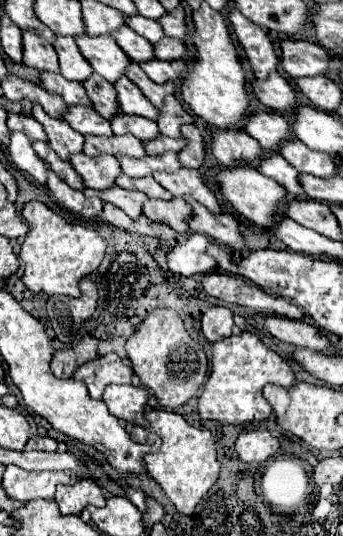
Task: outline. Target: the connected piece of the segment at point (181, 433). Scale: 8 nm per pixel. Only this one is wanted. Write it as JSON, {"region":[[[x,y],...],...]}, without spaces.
{"region":[[[150,410],[146,414],[146,420],[150,422],[148,428],[132,426],[130,438],[140,444],[154,446],[154,452],[148,452],[144,456],[144,464],[148,468],[148,474],[162,486],[166,496],[172,500],[178,512],[192,514],[196,504],[202,500],[202,496],[212,488],[212,484],[218,478],[220,462],[216,458],[216,446],[210,430],[200,430],[190,426],[180,414],[172,410]]]}

